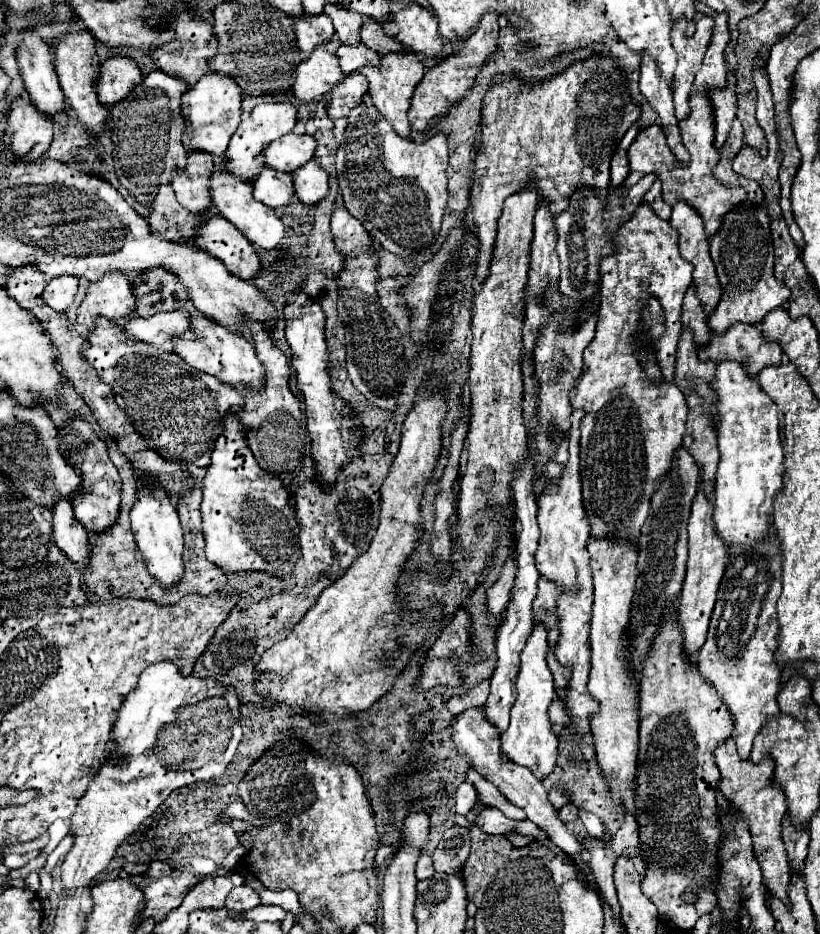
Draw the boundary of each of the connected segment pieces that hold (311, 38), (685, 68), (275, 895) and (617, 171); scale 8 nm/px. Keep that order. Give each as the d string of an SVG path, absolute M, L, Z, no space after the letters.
M303 16L295 20L295 34L297 34L297 46L309 56L313 48L329 42L335 36L333 24L329 16Z
M697 14L695 18L697 30L691 38L685 36L685 20L679 20L673 24L671 30L671 44L677 52L679 64L675 70L675 80L673 80L673 98L675 98L675 114L677 120L685 120L689 116L689 96L691 96L691 86L695 80L695 74L701 70L701 60L707 52L707 46L713 36L713 18L705 14Z
M253 878L251 882L247 882L247 886L255 888L255 890L261 894L261 902L263 902L263 904L271 902L271 904L275 904L275 906L281 906L285 912L291 912L293 918L297 918L297 916L301 914L301 904L299 904L297 892L293 892L293 890L271 892L271 890L267 890L267 888L265 888L259 880L255 880L255 878Z
M637 124L623 136L619 150L615 152L615 156L611 158L611 184L623 184L627 174L629 174L629 160L627 160L627 148L631 146L631 142L635 140L637 134Z

